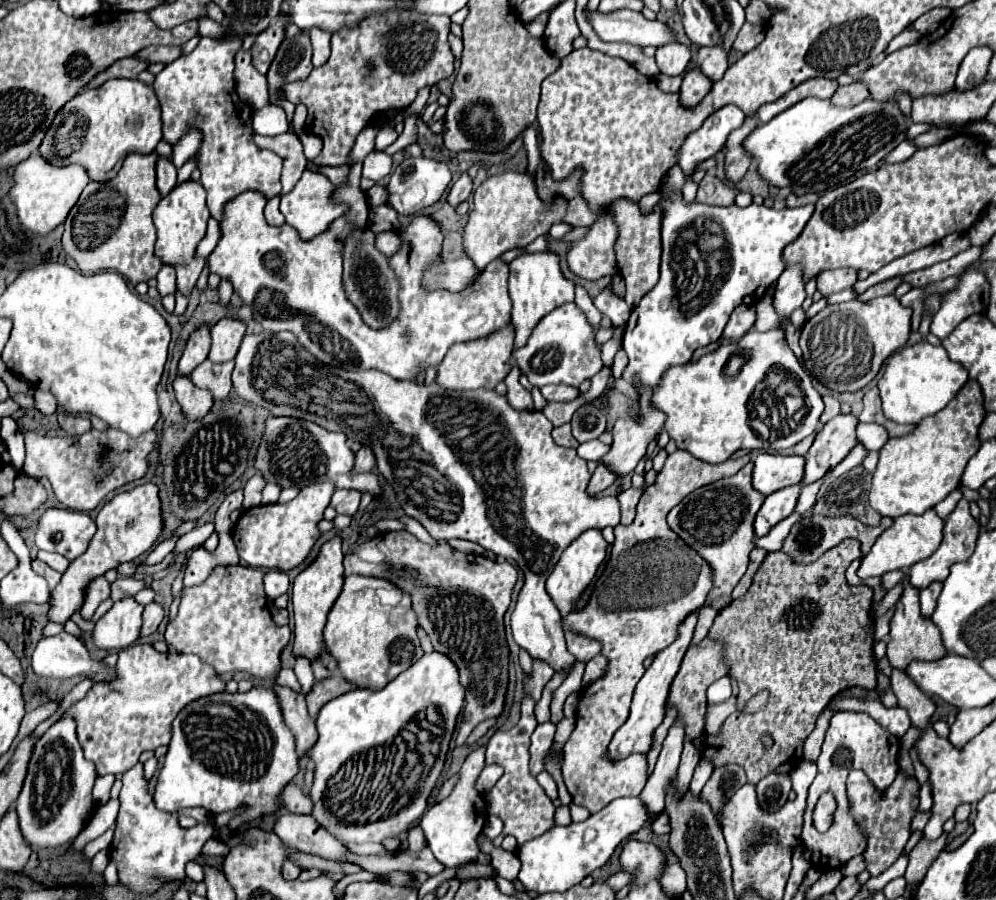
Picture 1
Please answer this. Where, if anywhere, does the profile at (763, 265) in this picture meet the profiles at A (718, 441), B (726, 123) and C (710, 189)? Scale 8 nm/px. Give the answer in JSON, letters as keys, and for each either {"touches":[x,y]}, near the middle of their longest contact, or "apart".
{"A":{"touches":[668,370]},"B":{"touches":[684,200]},"C":{"touches":[712,205]}}

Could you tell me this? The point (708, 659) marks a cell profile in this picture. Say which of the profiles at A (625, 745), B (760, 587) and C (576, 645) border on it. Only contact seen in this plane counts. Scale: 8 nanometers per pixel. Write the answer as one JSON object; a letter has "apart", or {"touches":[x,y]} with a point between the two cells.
{"A":{"touches":[674,676]},"B":{"touches":[721,652]},"C":"apart"}

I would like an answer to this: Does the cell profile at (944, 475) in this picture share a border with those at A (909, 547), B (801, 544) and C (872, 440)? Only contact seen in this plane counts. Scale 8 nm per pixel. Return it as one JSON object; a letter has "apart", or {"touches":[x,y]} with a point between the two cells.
{"A":{"touches":[913,513]},"B":{"touches":[887,516]},"C":{"touches":[884,444]}}

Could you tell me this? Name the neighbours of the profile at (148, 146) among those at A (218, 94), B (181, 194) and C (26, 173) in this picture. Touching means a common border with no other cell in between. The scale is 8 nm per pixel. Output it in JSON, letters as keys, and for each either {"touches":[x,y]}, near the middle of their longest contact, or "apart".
{"A":{"touches":[160,110]},"B":"apart","C":{"touches":[65,166]}}

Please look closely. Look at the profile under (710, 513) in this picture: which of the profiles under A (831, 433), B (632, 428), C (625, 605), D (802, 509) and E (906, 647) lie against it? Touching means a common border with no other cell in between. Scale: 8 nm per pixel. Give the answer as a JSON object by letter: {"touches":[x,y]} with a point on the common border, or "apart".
{"A":"apart","B":"apart","C":{"touches":[698,555]},"D":"apart","E":"apart"}

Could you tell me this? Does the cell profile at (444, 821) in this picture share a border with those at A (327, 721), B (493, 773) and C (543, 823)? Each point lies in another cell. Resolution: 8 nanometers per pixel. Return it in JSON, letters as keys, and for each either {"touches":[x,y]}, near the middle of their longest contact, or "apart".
{"A":{"touches":[425,813]},"B":{"touches":[477,779]},"C":{"touches":[485,753]}}

